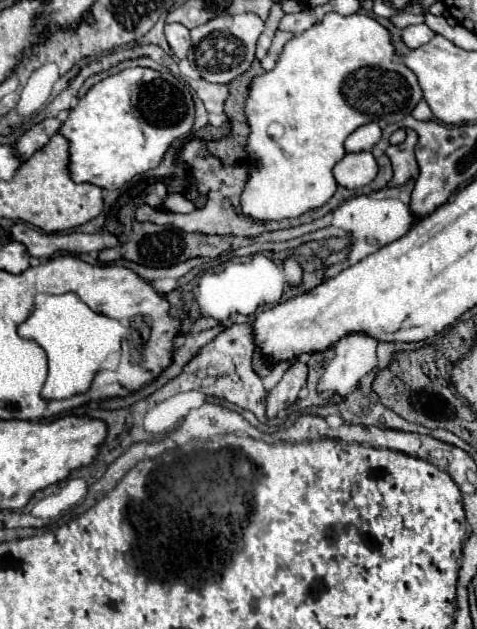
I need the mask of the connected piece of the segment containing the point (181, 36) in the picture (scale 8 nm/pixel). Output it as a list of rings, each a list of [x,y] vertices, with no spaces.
[[[167,23],[165,25],[165,35],[167,35],[167,43],[169,43],[173,55],[179,57],[179,59],[185,59],[189,47],[191,47],[189,29],[181,23]]]

